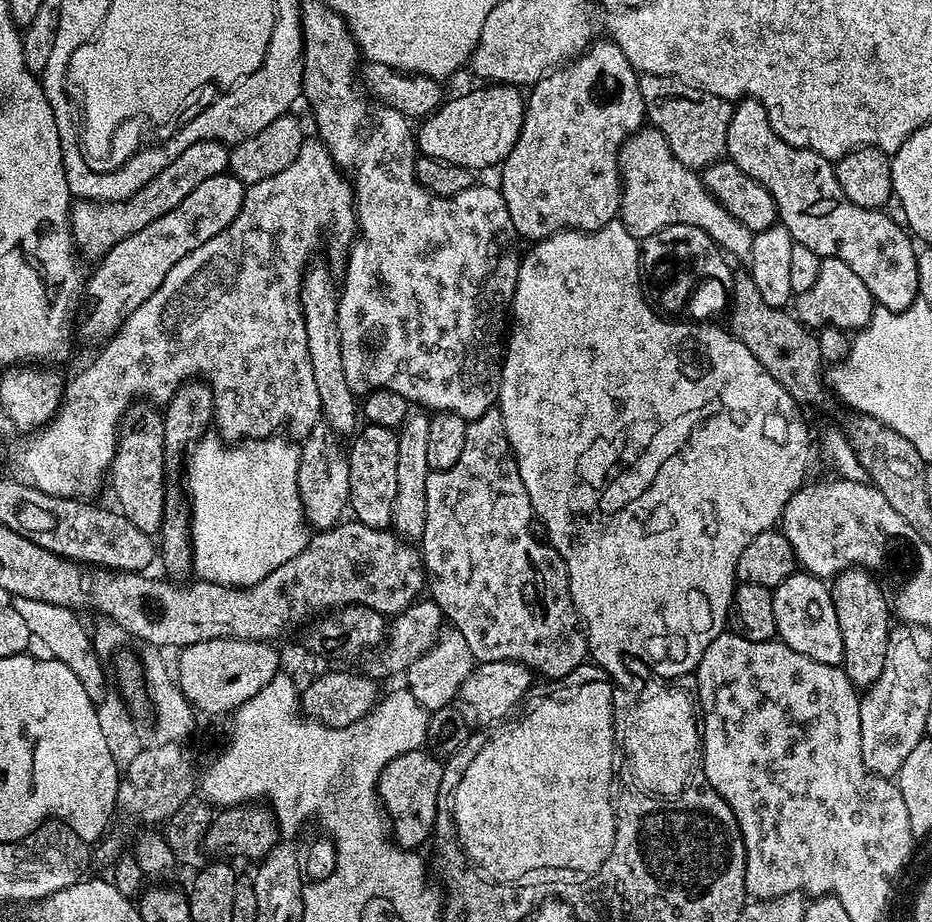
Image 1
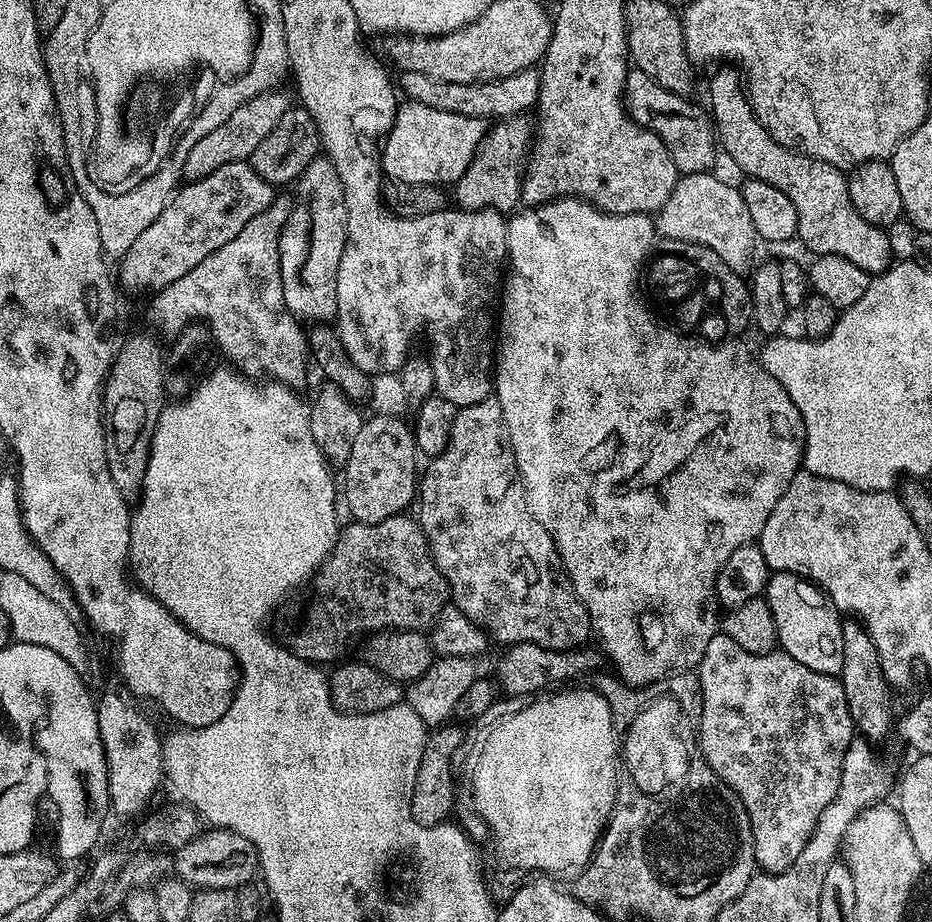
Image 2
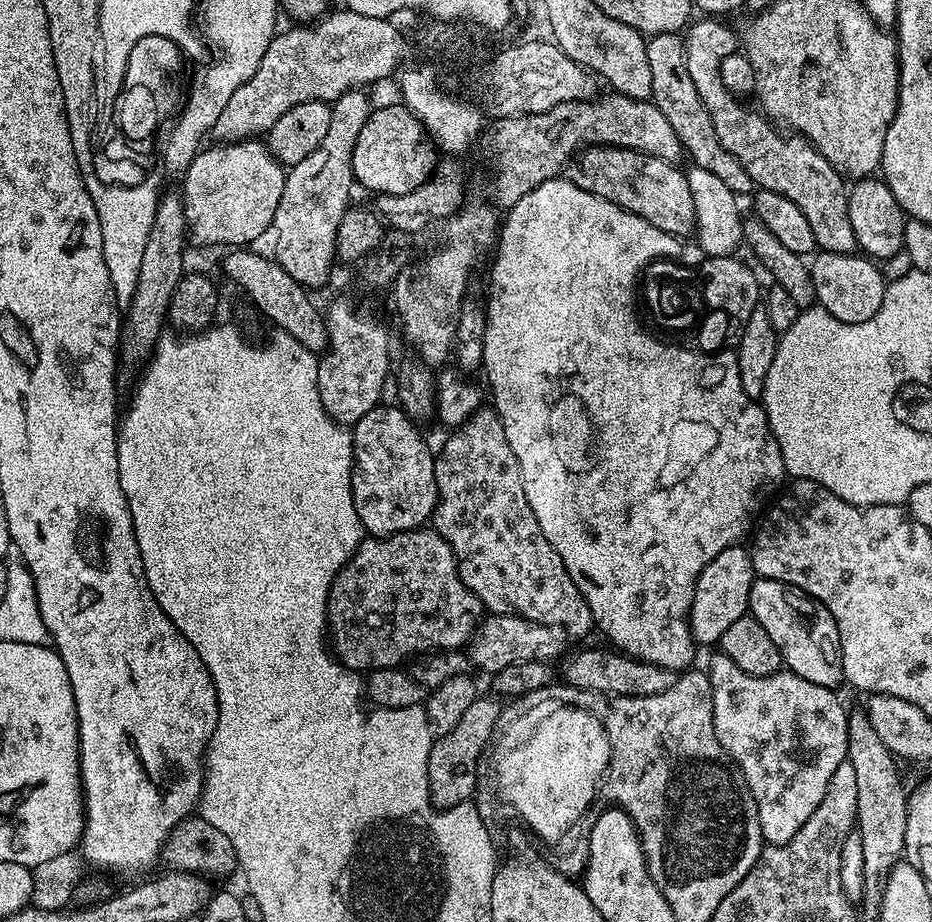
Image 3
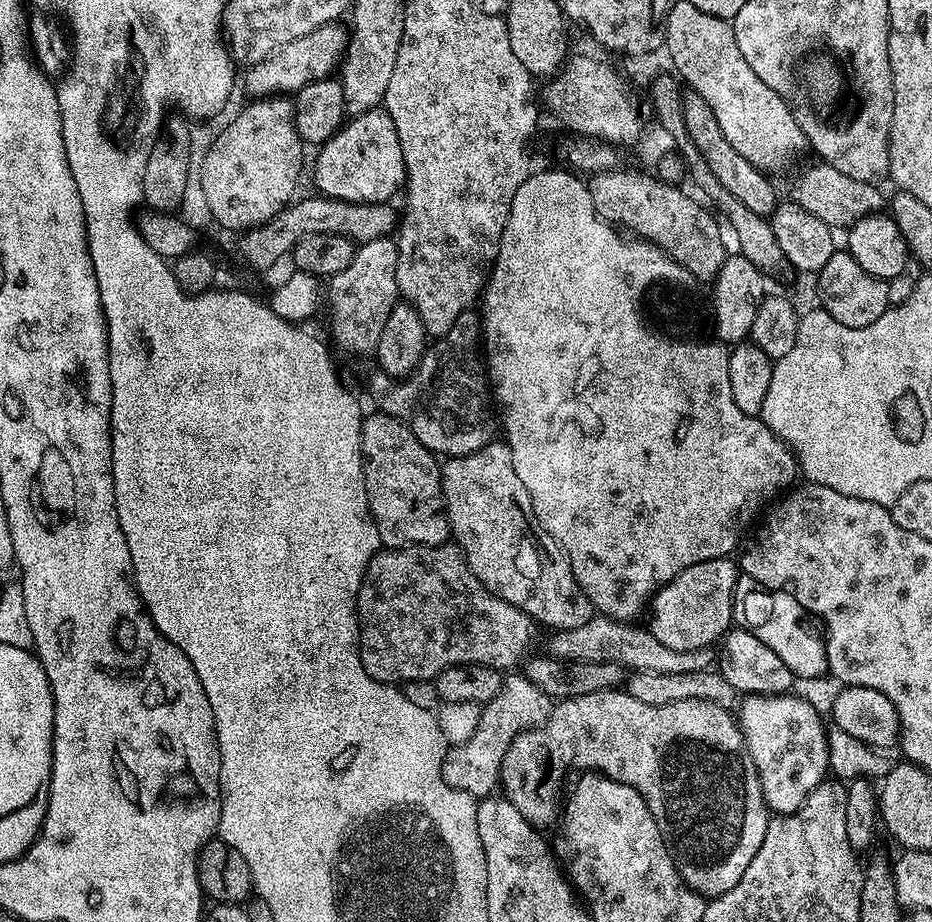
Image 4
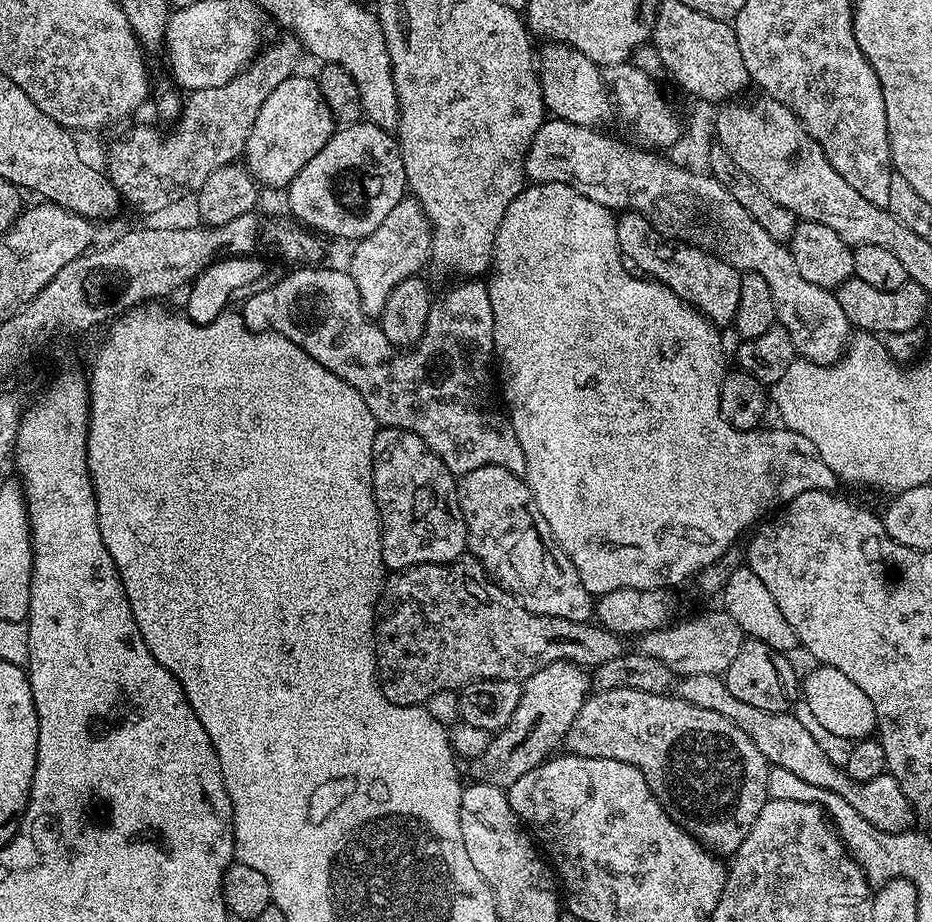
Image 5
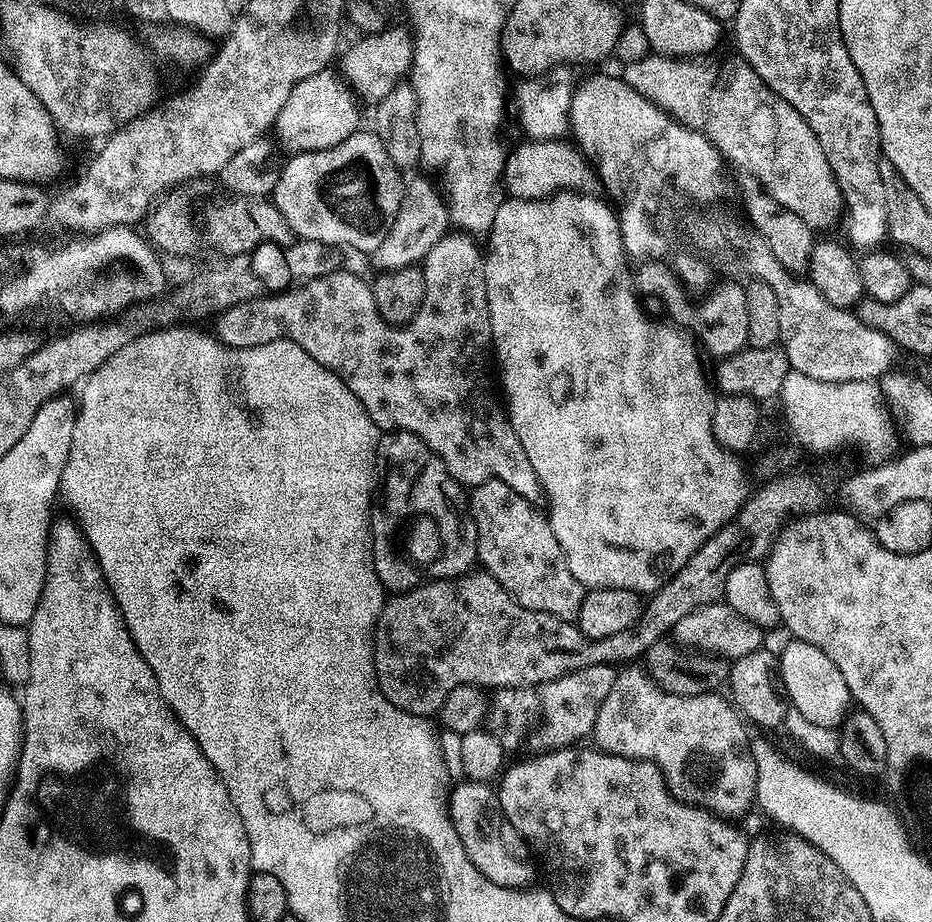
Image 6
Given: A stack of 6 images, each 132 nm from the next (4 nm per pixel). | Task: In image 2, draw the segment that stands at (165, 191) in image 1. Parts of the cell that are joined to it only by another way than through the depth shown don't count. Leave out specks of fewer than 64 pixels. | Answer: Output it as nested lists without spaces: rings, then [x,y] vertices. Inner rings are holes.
[[[280,90],[255,96],[248,103],[238,106],[238,110],[234,110],[234,114],[230,114],[230,118],[222,122],[222,126],[218,126],[218,130],[210,130],[206,138],[198,138],[198,142],[190,146],[190,154],[186,154],[184,163],[183,179],[197,180],[204,178],[206,174],[212,174],[214,170],[218,170],[218,166],[226,166],[235,160],[247,161],[254,146],[262,142],[262,138],[274,128],[278,118],[282,118],[282,114],[288,112],[289,107],[290,101],[280,93]]]

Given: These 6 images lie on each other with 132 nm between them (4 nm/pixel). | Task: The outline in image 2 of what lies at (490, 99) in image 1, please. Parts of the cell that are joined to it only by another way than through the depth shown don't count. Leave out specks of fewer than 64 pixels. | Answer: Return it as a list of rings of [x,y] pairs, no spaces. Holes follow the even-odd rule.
[[[404,102],[397,107],[396,117],[392,129],[382,141],[382,172],[400,184],[439,184],[455,182],[462,178],[476,156],[480,145],[487,136],[489,125],[483,116],[467,116],[446,110],[434,110],[434,106],[422,106],[411,102]]]

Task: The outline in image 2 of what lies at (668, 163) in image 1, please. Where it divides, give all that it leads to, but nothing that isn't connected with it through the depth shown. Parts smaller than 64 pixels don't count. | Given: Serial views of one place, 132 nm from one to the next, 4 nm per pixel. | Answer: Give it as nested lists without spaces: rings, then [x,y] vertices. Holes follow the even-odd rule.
[[[694,172],[681,175],[669,198],[654,216],[654,228],[657,235],[681,243],[704,245],[714,250],[732,272],[747,273],[758,237],[743,193],[713,175],[712,172]]]

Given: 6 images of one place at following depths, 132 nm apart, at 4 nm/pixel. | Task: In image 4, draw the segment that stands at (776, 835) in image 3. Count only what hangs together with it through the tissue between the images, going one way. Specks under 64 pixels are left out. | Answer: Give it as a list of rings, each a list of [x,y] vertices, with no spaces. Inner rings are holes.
[[[748,694],[738,704],[740,732],[756,767],[764,801],[768,803],[769,813],[781,816],[797,812],[829,775],[828,728],[820,721],[819,710],[810,701],[796,695]]]

